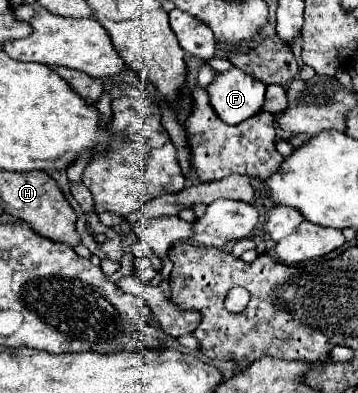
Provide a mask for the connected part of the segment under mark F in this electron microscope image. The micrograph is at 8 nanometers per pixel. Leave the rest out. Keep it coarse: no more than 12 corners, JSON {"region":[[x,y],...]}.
{"region":[[239,68],[207,86],[209,104],[225,124],[255,116],[265,84]]}

